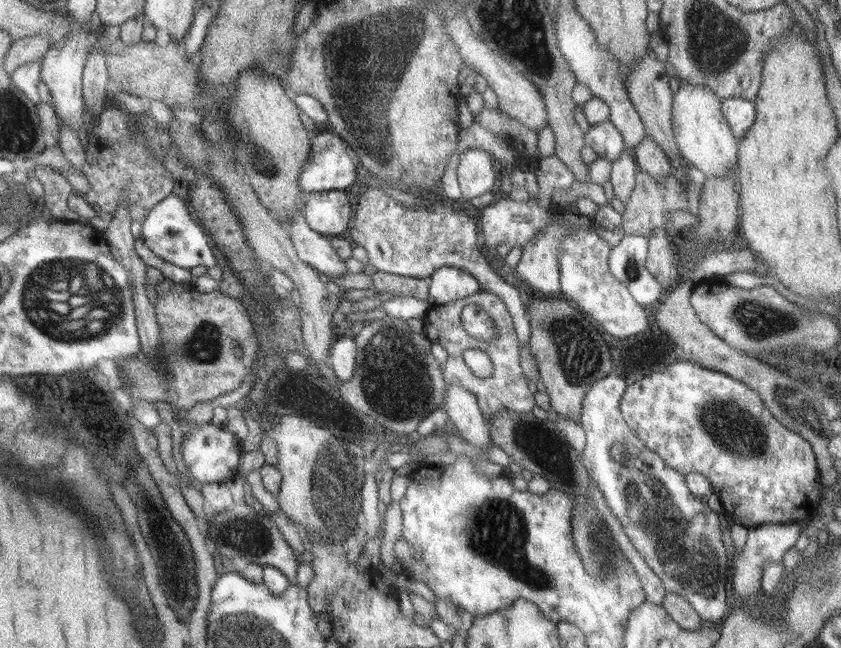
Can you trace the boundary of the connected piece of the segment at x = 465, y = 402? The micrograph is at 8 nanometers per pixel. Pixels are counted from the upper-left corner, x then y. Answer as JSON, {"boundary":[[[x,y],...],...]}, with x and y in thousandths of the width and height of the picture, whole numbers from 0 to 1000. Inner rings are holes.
{"boundary":[[[533,593],[526,628],[542,657],[545,673],[564,691],[579,693],[585,687],[580,670],[580,650],[576,645],[564,608],[547,596]]]}

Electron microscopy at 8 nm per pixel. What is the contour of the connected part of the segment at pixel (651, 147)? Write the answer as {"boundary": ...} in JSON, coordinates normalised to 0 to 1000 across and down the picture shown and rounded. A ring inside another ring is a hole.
{"boundary":[[[769,208],[762,216],[760,225],[756,225],[754,235],[755,248],[761,262],[782,281],[787,281],[788,275],[801,262],[790,231]]]}

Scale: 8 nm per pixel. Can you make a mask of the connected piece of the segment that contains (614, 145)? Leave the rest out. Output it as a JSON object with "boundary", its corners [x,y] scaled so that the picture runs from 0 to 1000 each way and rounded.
{"boundary":[[[724,185],[703,193],[696,215],[713,245],[727,252],[732,250],[744,230],[740,205]]]}

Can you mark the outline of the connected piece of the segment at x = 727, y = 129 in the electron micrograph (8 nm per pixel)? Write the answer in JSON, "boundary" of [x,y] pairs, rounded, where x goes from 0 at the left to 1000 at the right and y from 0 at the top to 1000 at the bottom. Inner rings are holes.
{"boundary":[[[811,128],[800,148],[799,194],[809,235],[839,273],[863,272],[875,259],[875,208],[856,173],[856,154],[839,134]]]}

